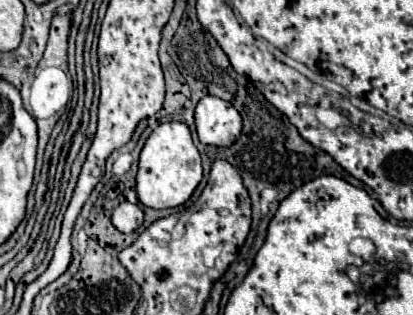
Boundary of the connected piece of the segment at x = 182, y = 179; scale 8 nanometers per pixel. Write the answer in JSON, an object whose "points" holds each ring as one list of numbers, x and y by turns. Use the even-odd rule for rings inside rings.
{"points":[[163,122,147,138,137,172,137,196,143,206,149,208,177,208,183,206,203,180,201,156,193,144,193,136,183,122]]}

